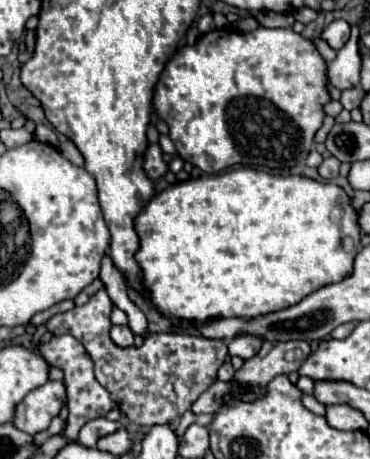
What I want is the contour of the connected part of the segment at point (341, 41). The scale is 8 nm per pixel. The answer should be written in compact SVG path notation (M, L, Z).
M337 19L337 21L329 23L323 29L321 39L325 39L333 51L339 51L347 43L347 39L349 39L349 23L343 21L343 19Z

